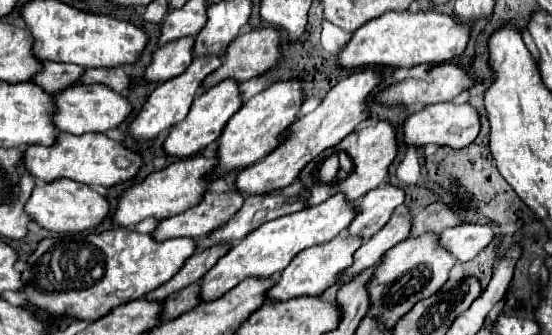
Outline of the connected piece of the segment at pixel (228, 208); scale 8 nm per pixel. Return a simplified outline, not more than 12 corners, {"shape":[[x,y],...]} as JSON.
{"shape":[[224,179],[199,205],[159,221],[151,237],[197,239],[225,223],[243,197]]}

